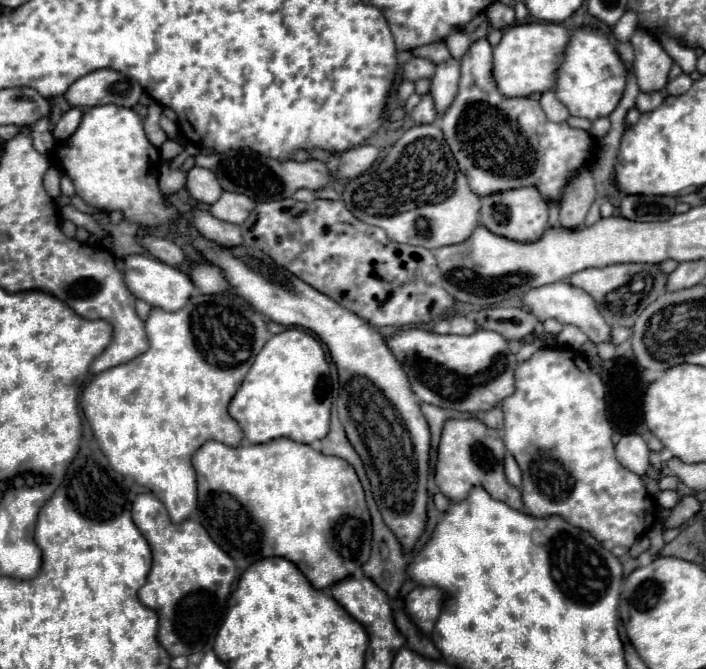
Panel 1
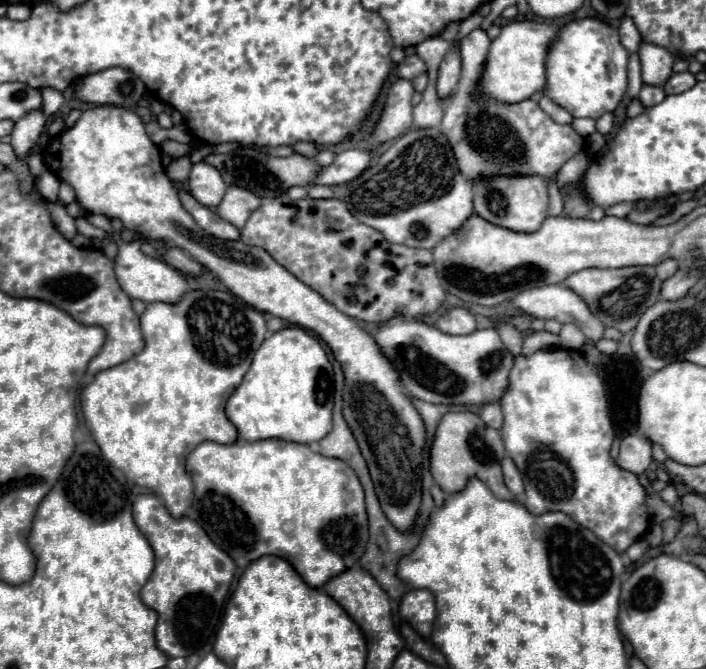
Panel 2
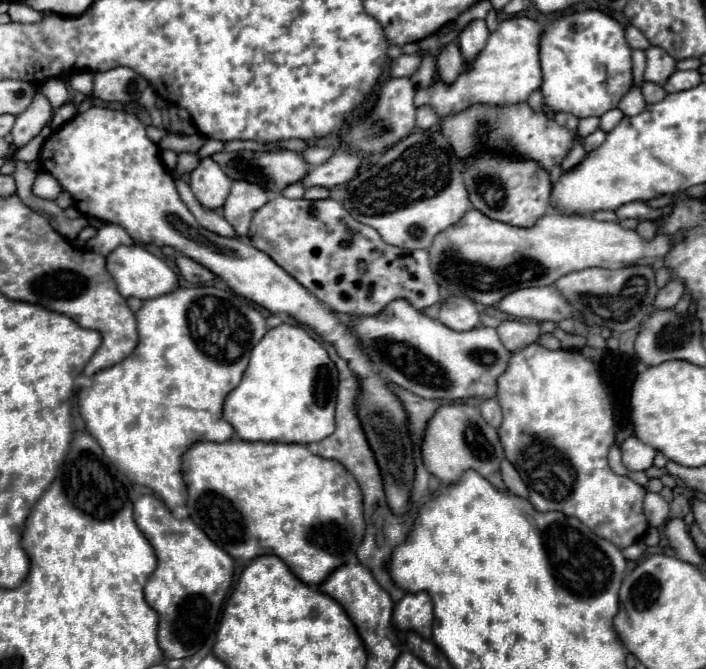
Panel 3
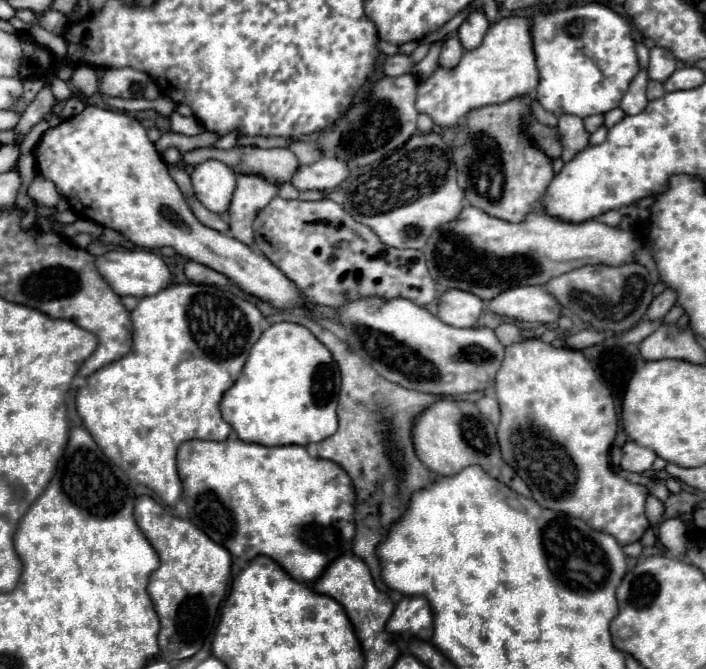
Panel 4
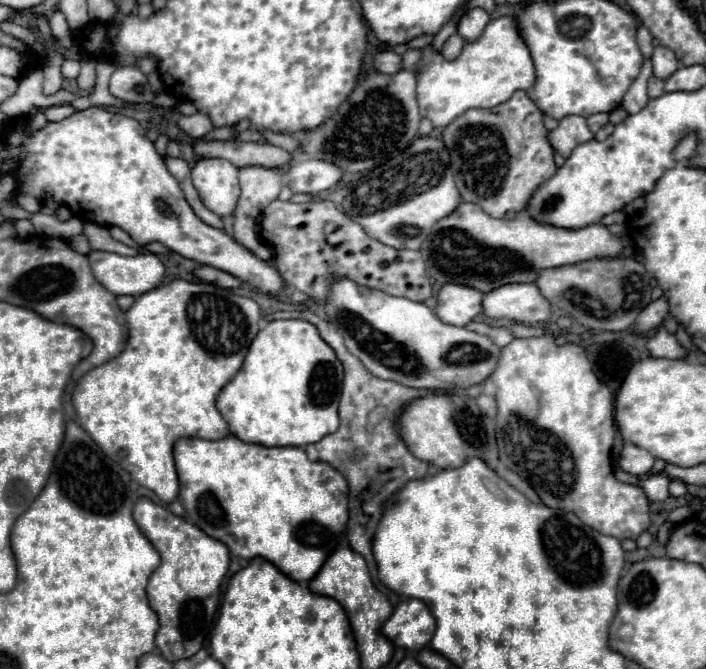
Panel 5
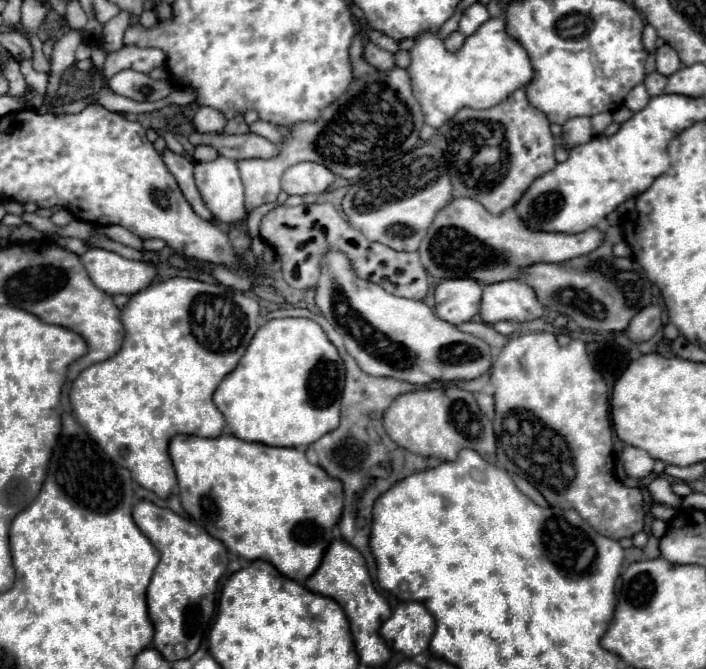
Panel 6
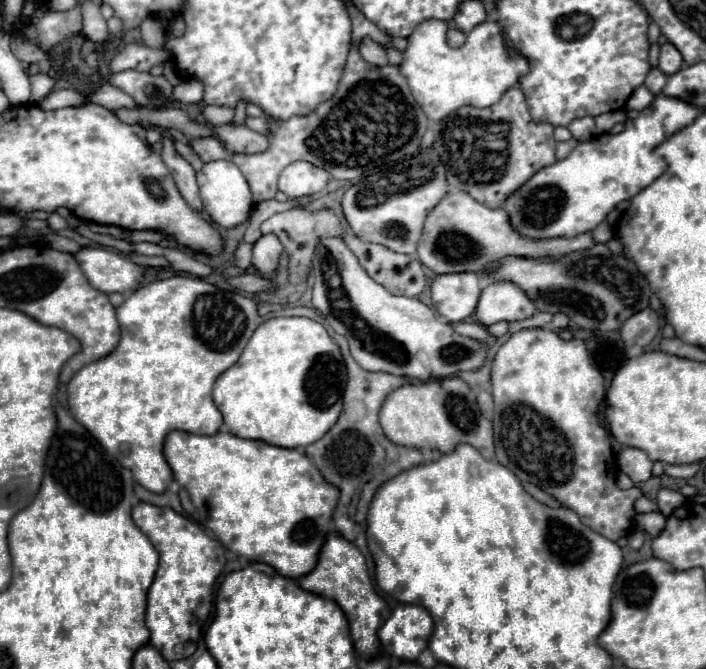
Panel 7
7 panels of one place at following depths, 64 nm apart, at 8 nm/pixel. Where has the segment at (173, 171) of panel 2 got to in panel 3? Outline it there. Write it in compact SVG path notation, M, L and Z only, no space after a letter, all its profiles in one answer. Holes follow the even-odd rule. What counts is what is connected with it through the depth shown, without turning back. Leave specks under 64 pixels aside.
M178 154L178 162L176 162L176 168L174 168L174 174L178 174L178 176L182 176L182 174L186 174L186 172L192 172L192 168L196 168L196 164L198 164L200 160L198 160L198 156L196 154Z

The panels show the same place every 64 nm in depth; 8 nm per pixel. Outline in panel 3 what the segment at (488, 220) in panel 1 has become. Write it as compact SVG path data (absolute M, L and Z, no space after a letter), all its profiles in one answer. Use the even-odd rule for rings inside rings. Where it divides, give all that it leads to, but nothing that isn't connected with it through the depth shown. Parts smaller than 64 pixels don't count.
M480 154L462 166L462 174L468 184L472 206L492 220L528 228L546 214L546 208L550 210L550 176L536 162Z

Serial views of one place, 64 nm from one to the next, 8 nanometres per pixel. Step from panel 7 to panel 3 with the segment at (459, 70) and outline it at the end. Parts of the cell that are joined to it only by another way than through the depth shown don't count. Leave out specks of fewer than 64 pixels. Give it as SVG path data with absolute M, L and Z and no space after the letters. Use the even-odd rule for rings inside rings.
M514 16L500 22L498 30L490 34L486 48L478 54L474 62L464 62L462 74L450 86L442 80L430 84L424 90L416 92L414 104L430 104L442 118L468 104L518 104L542 86L542 68L540 68L540 36L542 24L526 16Z

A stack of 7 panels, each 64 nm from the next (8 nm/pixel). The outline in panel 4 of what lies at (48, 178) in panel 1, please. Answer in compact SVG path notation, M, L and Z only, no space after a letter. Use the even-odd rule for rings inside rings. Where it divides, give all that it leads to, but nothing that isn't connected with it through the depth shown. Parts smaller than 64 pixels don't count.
M40 174L30 182L30 186L28 186L28 196L34 198L34 200L38 200L38 202L44 204L44 206L56 206L58 200L60 200L60 194L58 194L54 182L46 180L46 178L40 176Z

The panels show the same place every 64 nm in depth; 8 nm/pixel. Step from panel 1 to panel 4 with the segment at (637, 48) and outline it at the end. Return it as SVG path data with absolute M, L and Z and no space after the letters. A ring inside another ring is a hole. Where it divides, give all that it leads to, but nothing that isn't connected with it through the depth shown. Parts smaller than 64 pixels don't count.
M654 46L650 50L650 64L648 64L648 78L650 80L664 82L664 80L668 80L668 76L672 76L672 72L676 68L678 68L678 62L666 48Z

